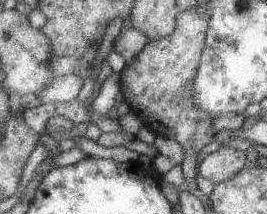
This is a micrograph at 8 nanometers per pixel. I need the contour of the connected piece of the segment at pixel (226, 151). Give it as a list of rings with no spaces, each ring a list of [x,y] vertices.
[[[222,148],[202,157],[198,172],[207,180],[218,183],[235,178],[247,166],[247,154],[237,148]]]

